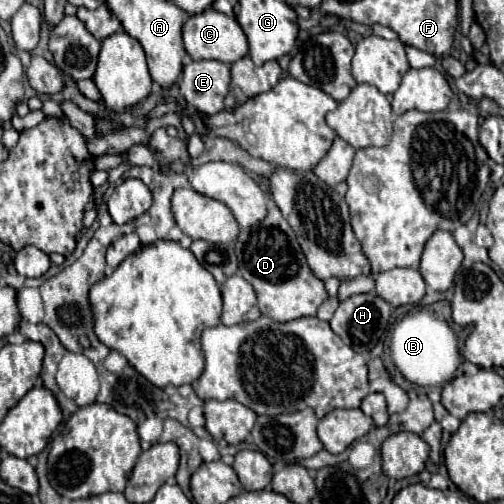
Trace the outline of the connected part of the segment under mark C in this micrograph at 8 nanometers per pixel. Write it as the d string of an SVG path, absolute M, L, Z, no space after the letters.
M207 9L199 15L191 15L185 25L183 25L183 43L187 53L197 61L197 59L217 59L223 63L235 63L237 59L245 57L249 53L247 37L237 23L235 17L227 17L215 9Z

